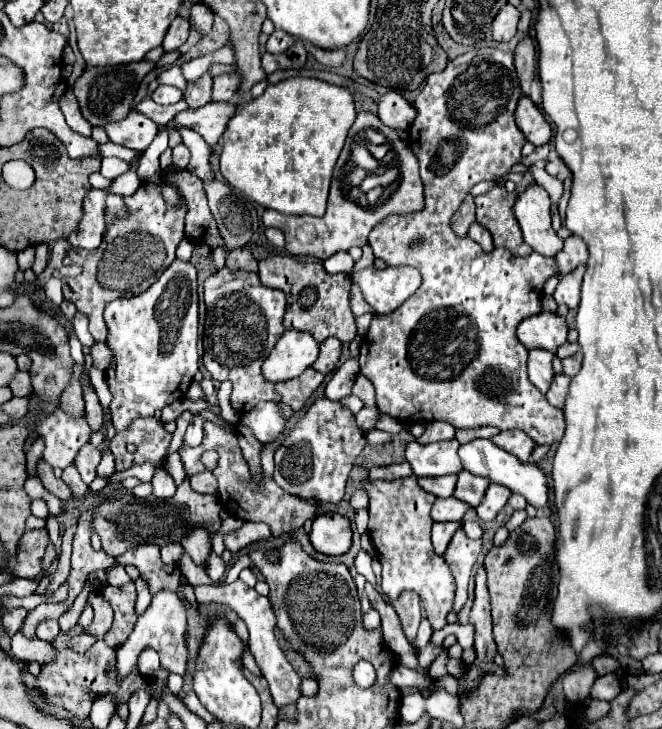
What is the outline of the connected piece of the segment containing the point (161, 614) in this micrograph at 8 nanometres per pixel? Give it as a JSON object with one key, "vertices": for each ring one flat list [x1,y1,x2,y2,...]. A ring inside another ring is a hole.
{"vertices":[[160,590,158,594,152,596,152,604,148,606,148,610,138,618,136,628,132,632,132,636,118,648,118,656,116,656,116,674,118,678,126,678,136,666,138,666,138,656,140,652,150,646,160,654,160,664,174,672,184,676,188,670,188,648,186,648,186,606,182,602,182,596,178,592,170,592,170,590]]}

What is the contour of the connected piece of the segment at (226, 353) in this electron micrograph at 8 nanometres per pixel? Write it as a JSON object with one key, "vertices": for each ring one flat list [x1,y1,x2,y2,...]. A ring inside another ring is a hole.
{"vertices":[[222,268,204,282,206,300,206,326,204,326,204,366,214,380,230,380,232,394,230,404,236,412,244,414,256,404,274,400,288,404,294,412,302,410,314,390,322,384,324,376,314,368,304,370,304,374,286,382,268,382,260,366,264,358,272,352,276,340,284,334,282,316,286,310,286,296,280,290,262,286,256,272,248,270,228,270]]}

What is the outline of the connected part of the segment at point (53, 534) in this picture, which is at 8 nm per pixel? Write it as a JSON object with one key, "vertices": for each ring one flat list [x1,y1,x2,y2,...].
{"vertices":[[49,514,46,519,46,528,49,532,50,541,54,545,54,548,59,556,61,554,61,545,62,545,62,538,60,535,60,526,59,522,56,519,56,516,53,514]]}

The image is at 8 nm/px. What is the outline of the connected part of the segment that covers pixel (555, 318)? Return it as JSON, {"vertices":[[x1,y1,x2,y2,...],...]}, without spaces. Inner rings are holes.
{"vertices":[[540,312,520,322,518,326,518,340,530,348,544,348,552,354,566,342,568,326,562,316,556,312]]}

